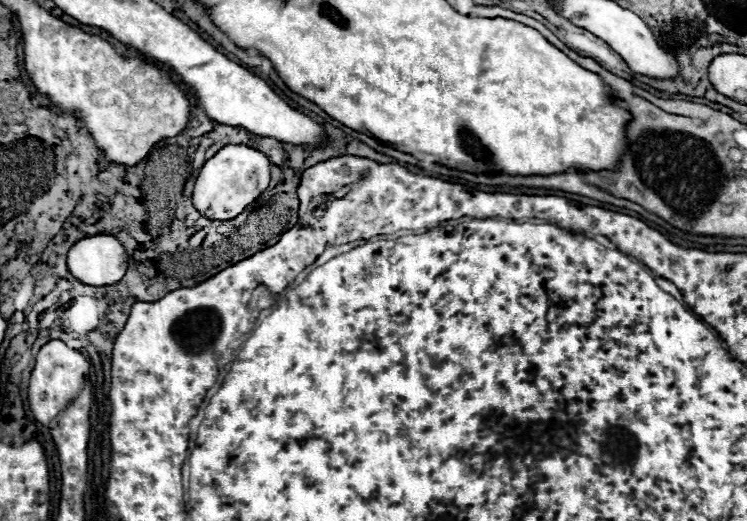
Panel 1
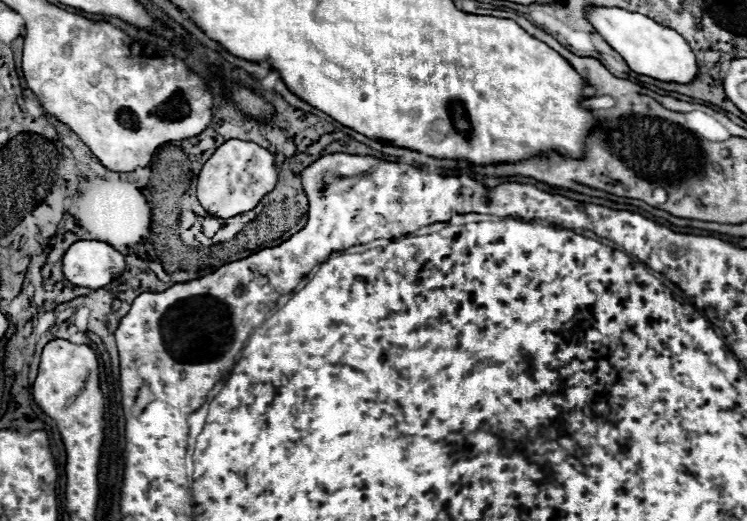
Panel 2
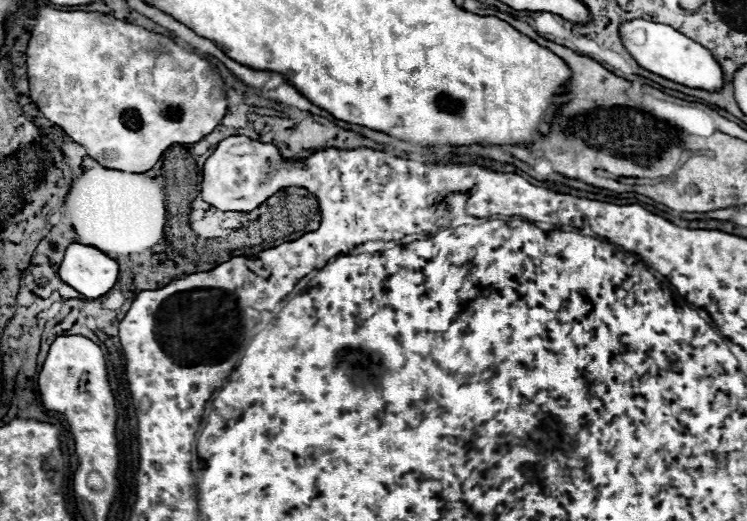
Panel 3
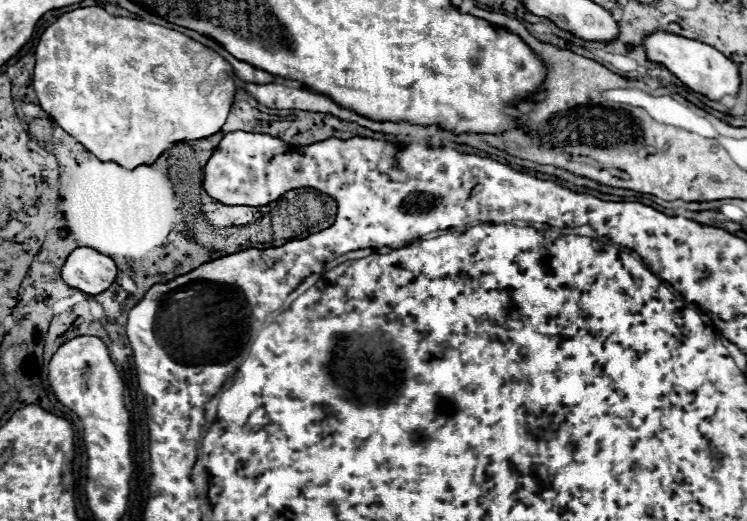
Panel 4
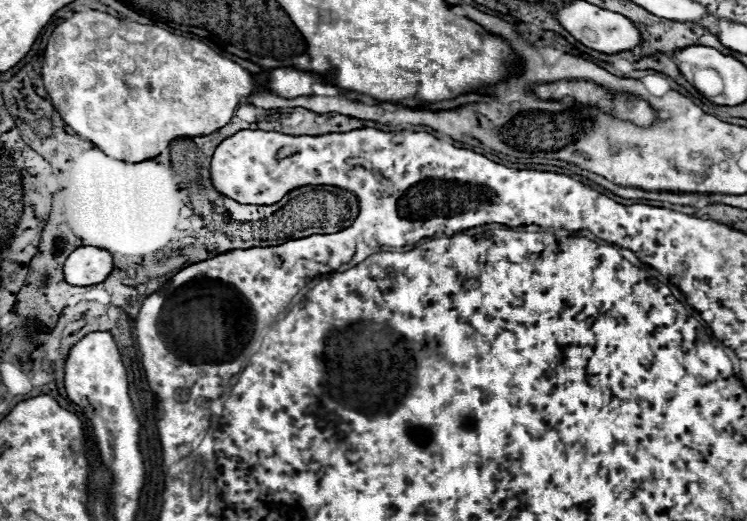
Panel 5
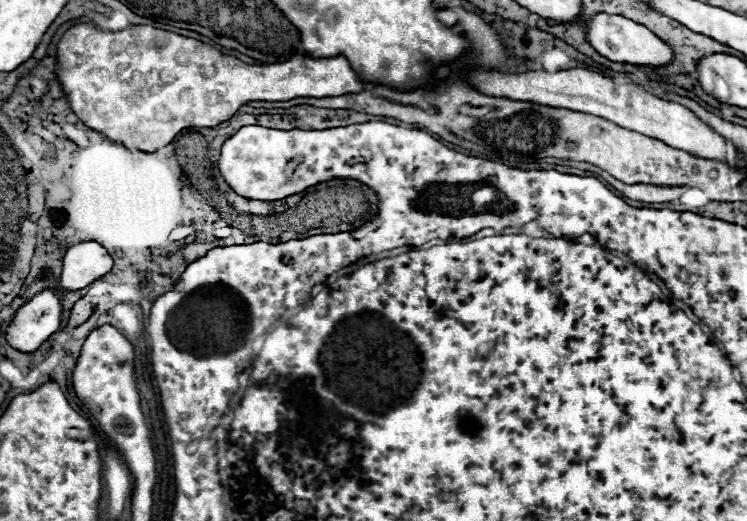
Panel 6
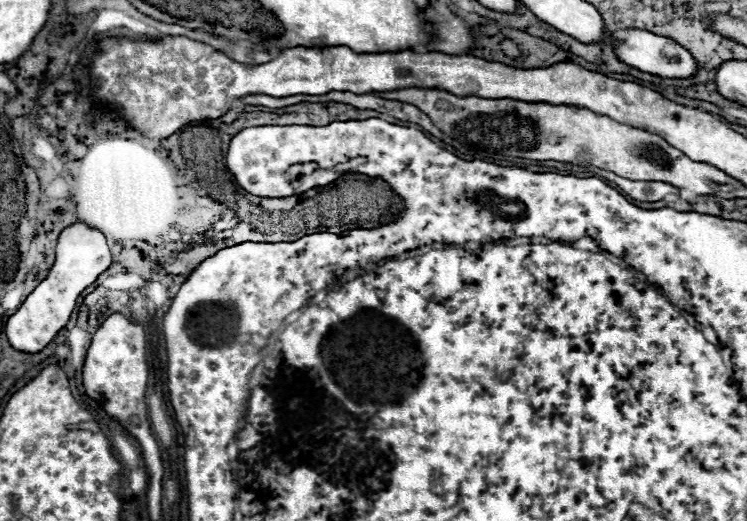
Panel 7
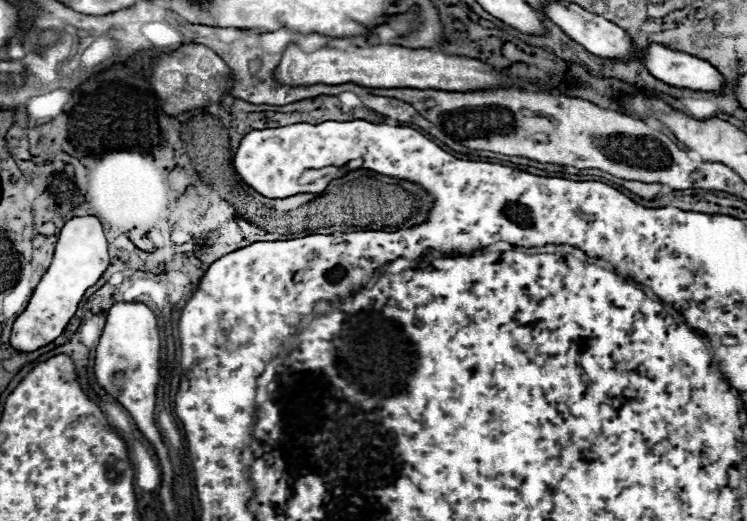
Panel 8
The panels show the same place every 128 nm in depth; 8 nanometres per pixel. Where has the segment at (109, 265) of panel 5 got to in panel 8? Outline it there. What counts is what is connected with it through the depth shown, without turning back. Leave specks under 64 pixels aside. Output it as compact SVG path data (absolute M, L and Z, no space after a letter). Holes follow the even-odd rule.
M94 216L68 220L58 236L58 246L50 268L36 286L26 310L14 322L10 344L22 352L34 352L54 342L64 332L70 318L76 314L84 292L98 282L108 264L108 242L104 238L102 224Z

